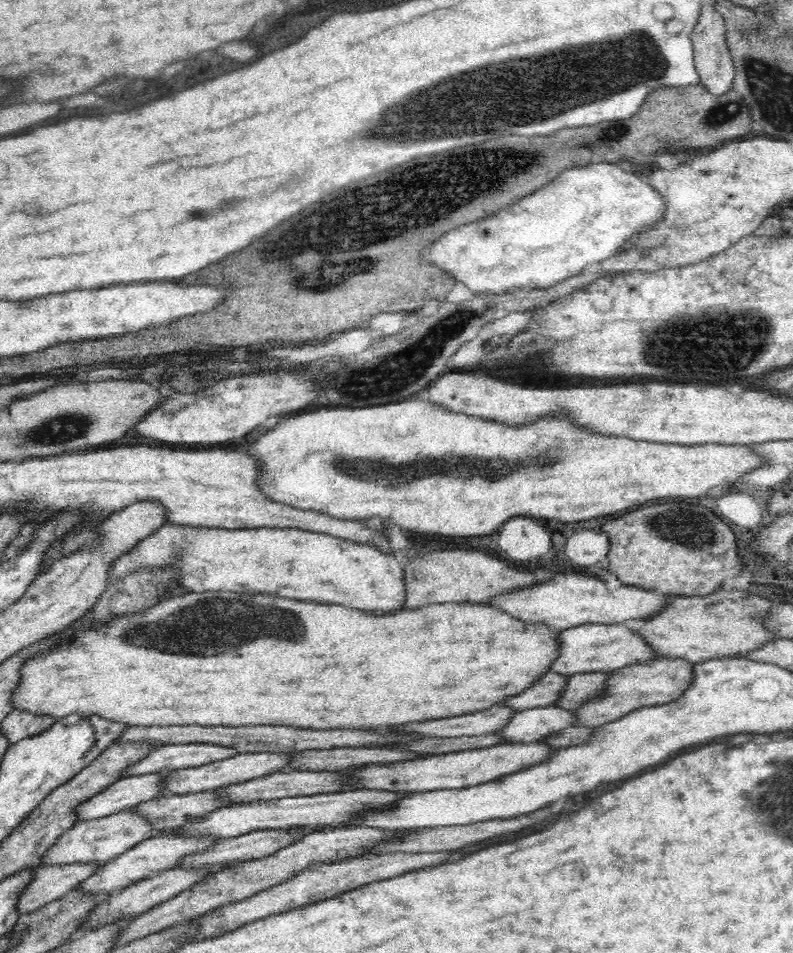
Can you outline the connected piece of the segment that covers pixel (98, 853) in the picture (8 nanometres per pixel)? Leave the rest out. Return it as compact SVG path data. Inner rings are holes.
M122 811L94 820L82 820L74 824L62 836L59 836L56 844L46 849L46 852L42 855L41 864L54 866L96 861L106 862L150 838L155 831L150 821L142 813L132 813L132 811Z

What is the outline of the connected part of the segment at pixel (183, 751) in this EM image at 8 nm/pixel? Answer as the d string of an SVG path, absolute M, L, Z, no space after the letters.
M202 742L162 745L139 763L128 768L123 775L124 777L141 776L180 768L196 768L218 760L226 760L238 753L235 748Z

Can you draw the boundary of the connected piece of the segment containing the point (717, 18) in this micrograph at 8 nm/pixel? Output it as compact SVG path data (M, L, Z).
M710 1L702 2L701 14L698 17L698 24L692 30L693 57L699 83L704 85L712 94L720 95L727 93L733 88L735 67L727 47L727 34L724 25L724 18L716 12Z

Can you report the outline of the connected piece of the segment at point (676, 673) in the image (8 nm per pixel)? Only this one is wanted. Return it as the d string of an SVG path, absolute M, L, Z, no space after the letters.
M659 657L652 663L634 664L632 667L620 668L620 671L609 671L606 680L606 692L600 698L574 708L576 724L583 727L599 727L614 720L624 718L626 714L640 710L644 706L660 706L678 700L694 680L694 663L686 659Z

